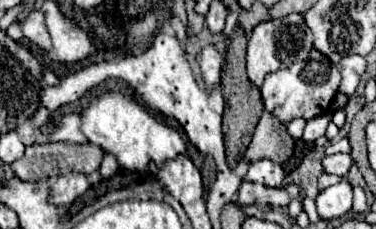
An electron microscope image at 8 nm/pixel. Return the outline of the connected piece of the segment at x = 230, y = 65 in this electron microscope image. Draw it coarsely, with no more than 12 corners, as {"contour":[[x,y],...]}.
{"contour":[[231,35],[221,89],[223,137],[231,169],[243,159],[263,113],[245,71],[247,39]]}

